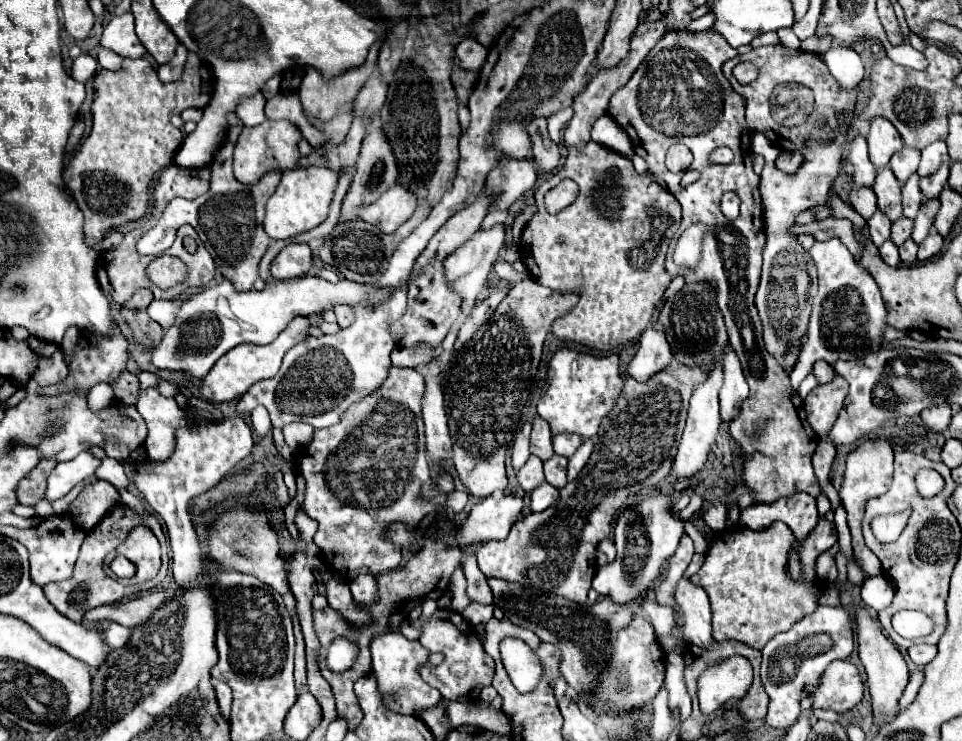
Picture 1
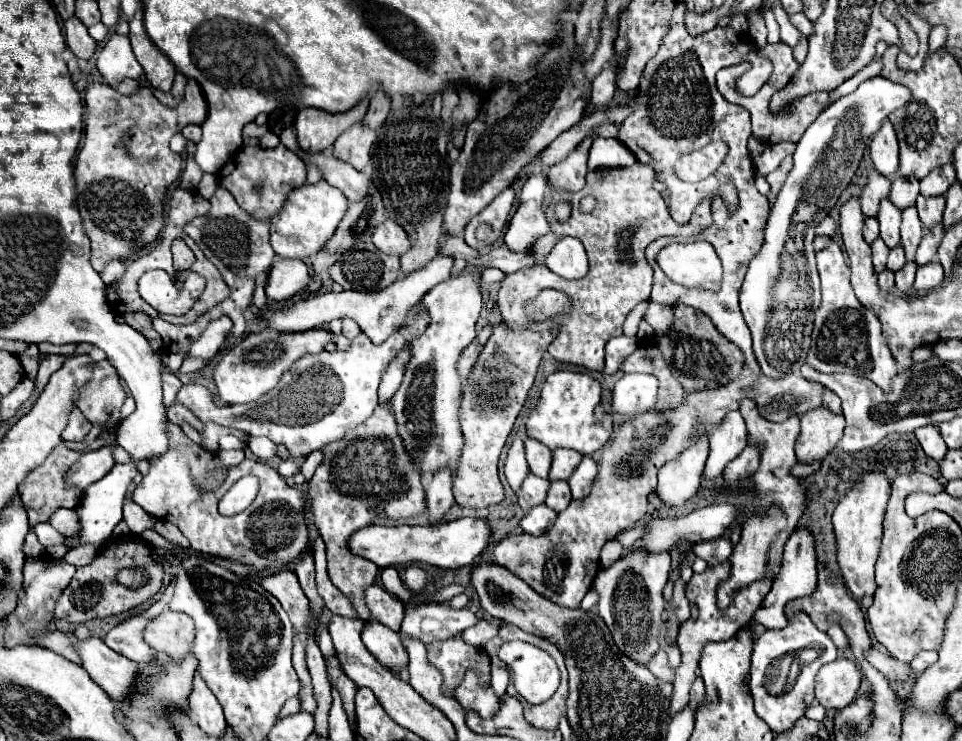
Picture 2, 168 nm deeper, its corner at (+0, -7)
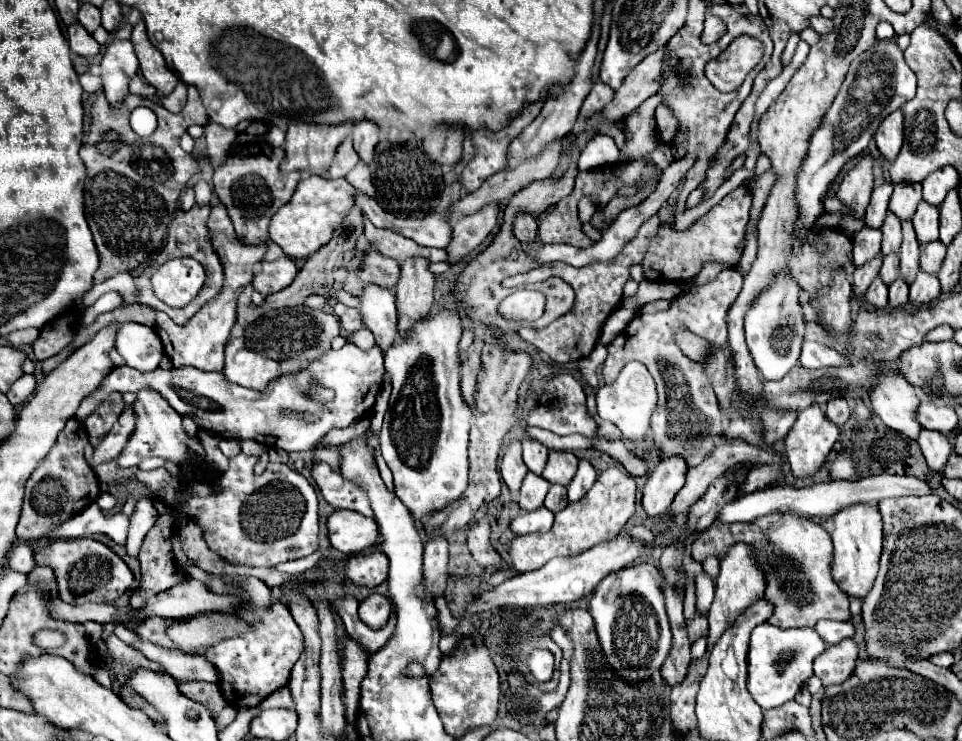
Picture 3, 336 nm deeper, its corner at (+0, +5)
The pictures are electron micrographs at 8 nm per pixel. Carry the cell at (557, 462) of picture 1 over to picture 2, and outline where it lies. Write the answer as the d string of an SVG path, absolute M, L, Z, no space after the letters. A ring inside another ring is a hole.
M552 482L550 490L548 490L546 506L550 506L554 512L562 512L562 510L566 510L566 506L570 502L572 502L572 496L570 496L568 482Z

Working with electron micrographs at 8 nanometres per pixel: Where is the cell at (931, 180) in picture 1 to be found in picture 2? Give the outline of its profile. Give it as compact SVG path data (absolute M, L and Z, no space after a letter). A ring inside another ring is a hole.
M918 196L916 210L918 210L918 216L920 216L922 228L928 230L928 228L932 228L934 224L940 224L940 222L942 222L944 198L940 198L940 196L936 196L936 198L924 198L924 196Z

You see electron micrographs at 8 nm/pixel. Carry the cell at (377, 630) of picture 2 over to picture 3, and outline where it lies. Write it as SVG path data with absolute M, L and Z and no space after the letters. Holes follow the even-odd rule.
M372 594L366 600L362 600L358 612L360 612L360 620L368 628L380 630L388 624L388 618L392 612L392 602L390 602L390 598L382 596L382 594Z

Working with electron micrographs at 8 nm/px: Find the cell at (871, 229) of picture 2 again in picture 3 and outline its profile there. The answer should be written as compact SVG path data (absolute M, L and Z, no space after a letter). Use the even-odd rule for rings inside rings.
M864 226L858 234L854 234L852 238L854 266L862 266L862 262L868 262L870 258L874 258L874 254L880 252L880 238L882 238L880 228L870 226Z

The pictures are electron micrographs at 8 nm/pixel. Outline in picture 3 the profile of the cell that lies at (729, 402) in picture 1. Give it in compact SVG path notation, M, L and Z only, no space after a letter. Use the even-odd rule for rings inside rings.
M720 436L720 438L718 438L718 444L716 444L714 450L706 456L706 460L704 460L702 464L698 464L698 466L694 466L694 468L688 470L688 474L686 474L686 486L684 486L682 492L676 494L676 498L674 498L674 502L672 502L672 508L670 508L670 514L688 510L690 504L694 504L694 502L706 492L706 486L710 486L710 482L714 482L720 474L724 474L728 468L732 468L732 466L736 466L736 464L740 464L740 462L751 462L752 464L778 464L778 462L780 462L780 464L782 464L782 462L786 462L786 460L782 455L758 448L758 446L752 446L752 444L748 444L746 440L740 440L740 438L730 440L730 438Z

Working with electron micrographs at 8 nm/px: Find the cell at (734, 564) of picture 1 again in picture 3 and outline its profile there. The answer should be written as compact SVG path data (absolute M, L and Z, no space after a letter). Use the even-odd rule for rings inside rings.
M696 610L694 618L686 620L686 630L688 630L690 642L696 642L696 640L702 638L702 636L708 636L708 616L706 616L706 614L700 614L700 612Z

